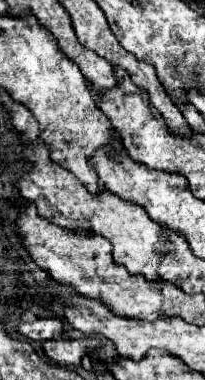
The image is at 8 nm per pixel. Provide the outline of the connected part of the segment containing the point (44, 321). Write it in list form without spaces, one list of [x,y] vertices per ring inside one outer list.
[[[37,318],[27,324],[19,324],[17,332],[27,336],[29,340],[49,340],[63,332],[63,324],[59,318]]]

